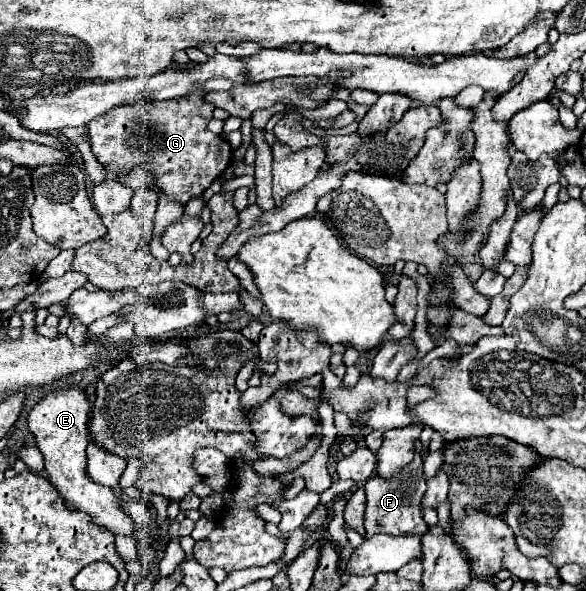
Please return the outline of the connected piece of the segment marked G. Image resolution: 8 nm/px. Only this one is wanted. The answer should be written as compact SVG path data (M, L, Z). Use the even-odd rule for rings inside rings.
M202 95L118 107L118 111L110 111L110 115L88 123L92 153L102 165L122 175L138 165L146 165L154 175L152 187L156 193L166 193L180 203L188 203L188 199L202 195L232 163L228 141L208 129L212 111L214 107L202 103Z

